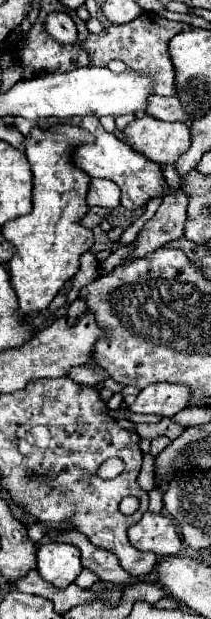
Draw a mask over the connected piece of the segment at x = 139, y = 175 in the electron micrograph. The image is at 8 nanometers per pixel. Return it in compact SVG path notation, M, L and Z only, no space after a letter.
M85 117L81 119L79 127L87 129L93 135L93 143L83 143L79 147L75 147L75 151L71 153L73 163L83 169L89 177L105 177L111 179L113 183L119 185L121 189L121 205L127 209L137 209L141 205L145 205L151 197L155 195L167 195L171 193L171 189L163 183L163 175L161 175L161 167L153 161L149 161L147 157L143 157L141 153L133 151L125 141L117 139L115 135L107 133L97 117Z

